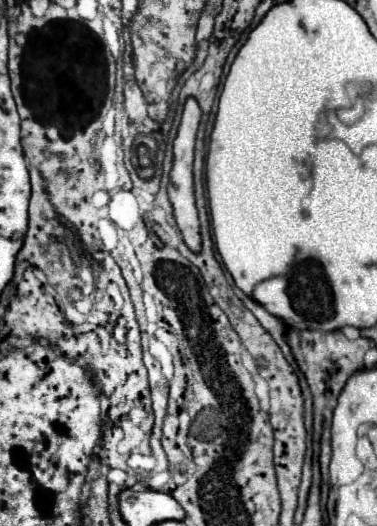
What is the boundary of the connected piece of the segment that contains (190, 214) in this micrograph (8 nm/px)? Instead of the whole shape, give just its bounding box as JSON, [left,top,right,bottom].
[168,97,200,251]

